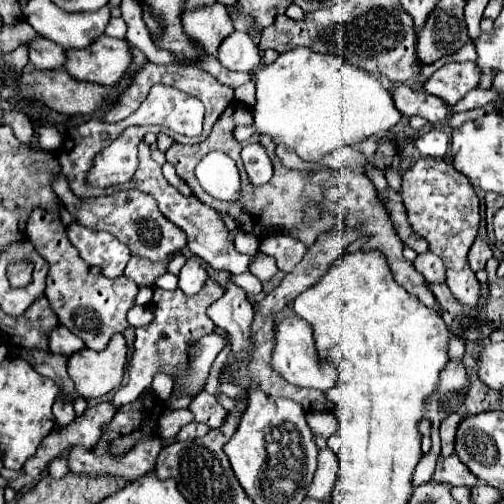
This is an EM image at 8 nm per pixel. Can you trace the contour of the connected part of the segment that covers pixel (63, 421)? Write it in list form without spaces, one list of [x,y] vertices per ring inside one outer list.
[[[59,398],[55,402],[55,408],[53,408],[53,416],[55,416],[55,422],[59,426],[67,426],[67,422],[71,422],[75,418],[75,410],[73,410],[73,404]]]

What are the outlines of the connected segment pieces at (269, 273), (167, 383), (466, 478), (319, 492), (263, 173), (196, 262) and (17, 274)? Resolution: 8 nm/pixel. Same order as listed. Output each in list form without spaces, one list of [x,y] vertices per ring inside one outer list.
[[[259,253],[249,267],[250,272],[257,276],[261,282],[270,280],[277,272],[275,259]]]
[[[157,374],[153,378],[153,384],[151,384],[151,390],[161,398],[161,400],[167,400],[173,392],[173,380],[165,374]]]
[[[457,454],[441,456],[437,460],[437,468],[435,468],[433,480],[445,482],[449,486],[467,486],[467,488],[477,484],[477,478],[469,472],[469,468],[465,464],[461,464]]]
[[[321,448],[319,464],[317,464],[313,482],[307,490],[307,496],[315,498],[315,500],[325,500],[333,490],[335,478],[337,478],[337,456],[335,456],[335,452],[331,452],[331,448]]]
[[[249,144],[241,152],[245,170],[249,174],[249,180],[253,184],[267,184],[273,176],[273,168],[269,164],[269,156],[265,154],[265,148],[261,144]]]
[[[191,256],[191,258],[183,264],[183,268],[181,268],[181,272],[179,272],[179,288],[181,288],[187,296],[191,296],[191,294],[197,294],[197,292],[205,286],[205,280],[207,280],[207,272],[203,270],[201,260],[195,258],[195,256]]]
[[[11,264],[7,268],[7,277],[14,288],[25,287],[32,282],[32,264]]]

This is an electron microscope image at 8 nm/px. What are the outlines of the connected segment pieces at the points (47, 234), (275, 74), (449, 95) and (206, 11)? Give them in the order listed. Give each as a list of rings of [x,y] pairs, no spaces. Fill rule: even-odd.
[[[35,208],[35,212],[31,214],[31,218],[27,222],[27,236],[29,236],[31,244],[35,246],[35,250],[51,266],[49,276],[47,276],[45,296],[49,300],[49,306],[55,310],[59,324],[65,326],[67,330],[71,330],[75,336],[83,338],[87,348],[103,350],[109,344],[113,334],[123,332],[129,326],[125,316],[129,312],[129,306],[135,306],[137,284],[127,276],[119,276],[119,278],[111,280],[111,278],[105,278],[103,274],[99,274],[99,276],[89,274],[89,266],[81,260],[81,256],[71,246],[71,242],[67,238],[67,230],[61,224],[61,220],[55,218],[53,214],[47,214],[41,208]],[[77,310],[105,310],[105,316],[101,312],[97,312],[97,316],[95,316],[95,312],[89,312],[91,316],[85,316],[87,312],[79,314]]]
[[[295,48],[253,76],[227,70],[212,55],[195,64],[233,89],[250,79],[257,82],[253,132],[267,134],[275,144],[283,144],[305,162],[319,162],[335,148],[359,144],[373,134],[385,134],[403,120],[391,92],[359,66],[343,62],[341,56]]]
[[[473,62],[445,64],[439,68],[425,84],[425,92],[443,98],[447,104],[457,104],[463,100],[471,88],[479,86],[479,70]]]
[[[215,2],[207,8],[195,8],[195,12],[183,12],[183,30],[191,36],[207,54],[215,54],[225,36],[233,32],[229,8]]]

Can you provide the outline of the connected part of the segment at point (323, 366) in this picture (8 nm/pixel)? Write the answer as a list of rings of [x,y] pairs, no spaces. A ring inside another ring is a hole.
[[[291,316],[285,318],[277,328],[275,328],[275,350],[273,350],[273,368],[291,384],[295,386],[305,386],[305,388],[317,388],[317,390],[327,390],[335,386],[335,364],[329,360],[323,360],[315,348],[315,340],[311,334],[311,326],[299,318]]]

